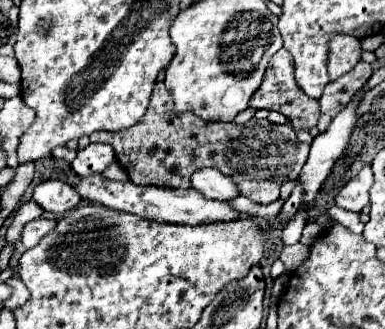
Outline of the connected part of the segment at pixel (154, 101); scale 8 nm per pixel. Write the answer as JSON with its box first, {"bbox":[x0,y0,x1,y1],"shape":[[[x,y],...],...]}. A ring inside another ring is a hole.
{"bbox":[91,82,309,205],"shape":[[[163,82],[155,84],[145,117],[133,127],[117,133],[95,131],[91,143],[109,143],[115,149],[117,161],[137,185],[157,185],[187,189],[191,187],[189,175],[201,167],[215,167],[225,175],[231,175],[237,191],[255,203],[269,205],[279,199],[279,187],[285,181],[299,177],[309,145],[297,141],[293,127],[275,125],[269,119],[249,119],[243,125],[203,121],[195,115],[183,115],[169,121],[179,121],[179,129],[169,127],[168,110],[174,110],[171,95]],[[155,123],[155,125],[153,125]]]}

